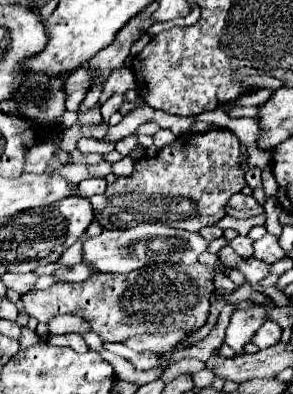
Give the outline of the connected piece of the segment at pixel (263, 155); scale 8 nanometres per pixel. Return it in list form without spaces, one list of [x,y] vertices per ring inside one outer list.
[[[258,147],[247,148],[248,159],[247,164],[249,167],[257,167],[264,170],[272,169],[272,155],[269,151],[261,150]]]

